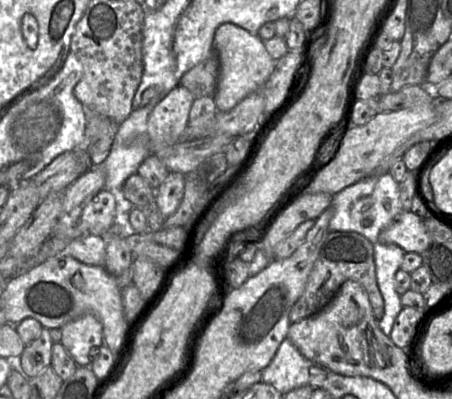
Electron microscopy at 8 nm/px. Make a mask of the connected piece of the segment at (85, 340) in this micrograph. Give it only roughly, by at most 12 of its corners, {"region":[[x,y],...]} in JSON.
{"region":[[95,314],[61,328],[60,343],[78,366],[90,366],[104,344]]}

